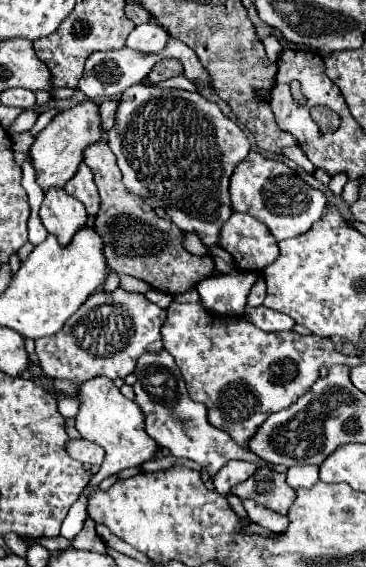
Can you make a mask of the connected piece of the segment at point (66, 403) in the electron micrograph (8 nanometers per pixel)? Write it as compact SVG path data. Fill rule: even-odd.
M62 398L62 400L58 400L58 410L62 414L66 414L66 418L76 416L78 408L80 408L80 402L76 398Z

